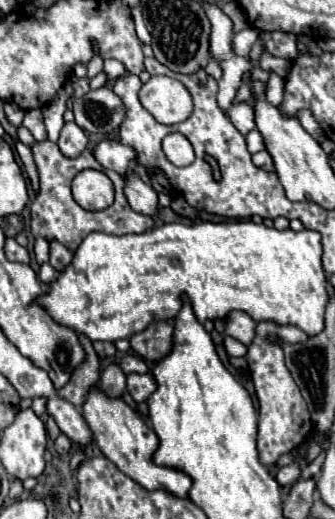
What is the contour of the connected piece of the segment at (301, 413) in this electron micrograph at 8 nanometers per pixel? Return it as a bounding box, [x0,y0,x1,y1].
[247,322,311,466]

